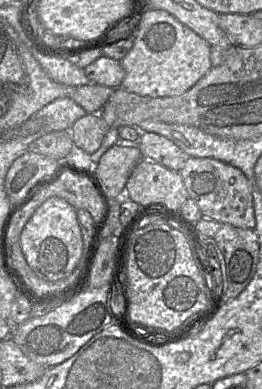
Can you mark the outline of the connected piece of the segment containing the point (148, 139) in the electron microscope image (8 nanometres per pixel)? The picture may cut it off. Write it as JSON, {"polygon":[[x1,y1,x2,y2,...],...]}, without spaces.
{"polygon":[[140,132,139,149,142,158,177,172,183,168,188,158,172,141,157,133]]}

